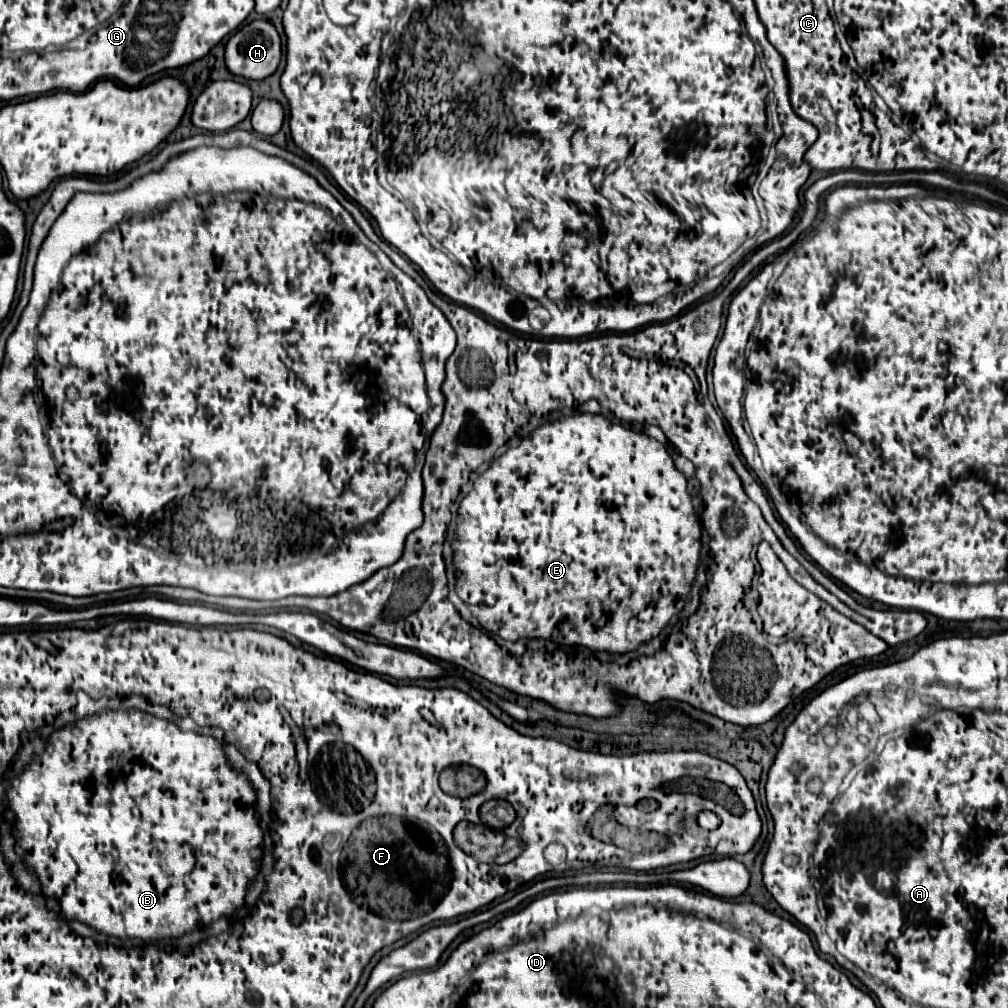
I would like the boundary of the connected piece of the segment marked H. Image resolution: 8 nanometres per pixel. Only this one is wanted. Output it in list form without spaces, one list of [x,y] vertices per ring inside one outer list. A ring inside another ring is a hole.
[[[257,19],[243,25],[227,43],[225,47],[225,63],[233,75],[241,75],[247,79],[265,79],[275,73],[281,63],[281,37],[271,21]]]

